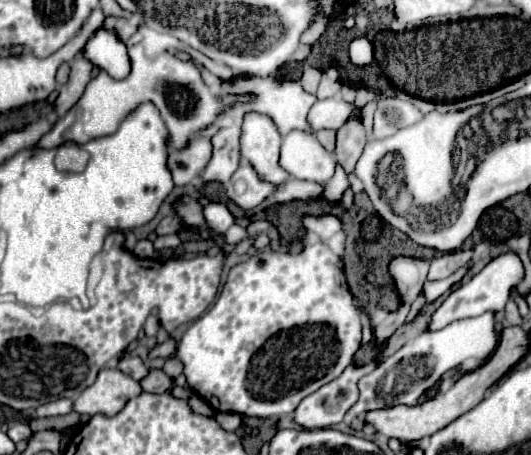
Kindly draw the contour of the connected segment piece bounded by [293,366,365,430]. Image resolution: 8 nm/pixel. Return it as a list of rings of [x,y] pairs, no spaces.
[[[349,366],[337,380],[309,394],[293,412],[293,420],[305,430],[329,428],[339,424],[345,412],[357,402],[357,382],[365,374],[365,366]]]

